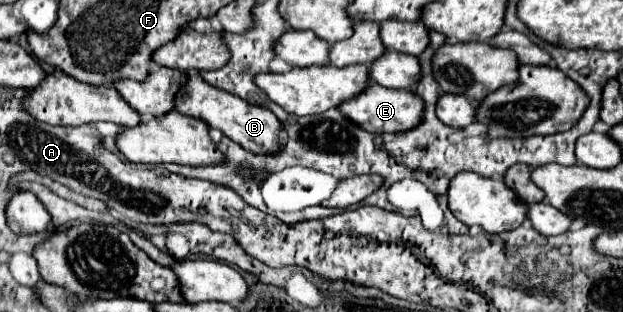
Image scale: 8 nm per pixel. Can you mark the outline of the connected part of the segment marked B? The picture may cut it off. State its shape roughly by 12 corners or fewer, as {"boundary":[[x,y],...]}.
{"boundary":[[188,79],[176,109],[252,153],[282,151],[270,109]]}

